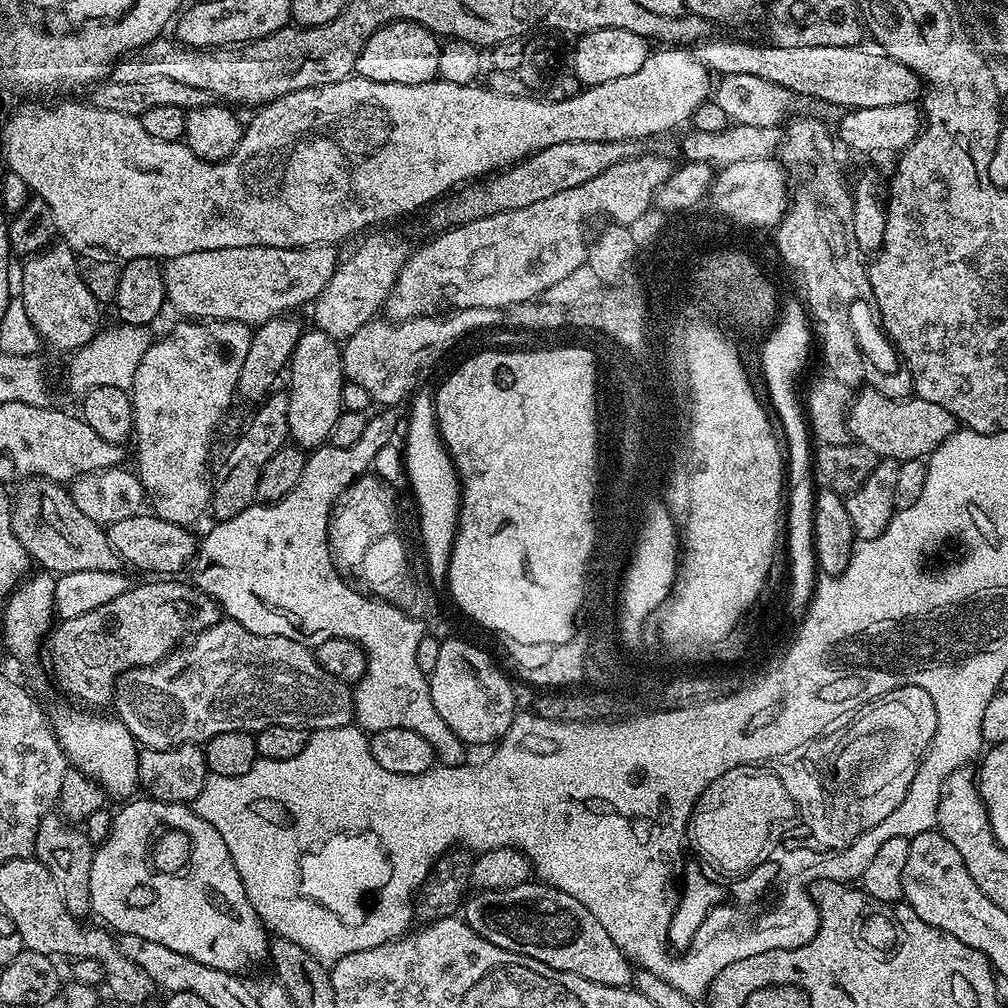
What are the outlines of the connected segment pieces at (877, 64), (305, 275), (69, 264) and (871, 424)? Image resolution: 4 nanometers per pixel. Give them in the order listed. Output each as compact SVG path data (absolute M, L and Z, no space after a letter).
M709 38L697 45L694 48L694 54L698 58L698 62L702 62L702 66L706 66L709 73L725 76L726 74L754 74L754 78L766 78L766 82L774 82L786 86L786 90L796 93L799 97L814 96L820 100L823 105L834 104L837 109L851 110L855 108L874 107L874 106L898 106L899 103L910 104L919 101L922 96L922 81L916 75L914 70L910 70L906 66L902 66L900 62L894 58L890 58L883 50L877 50L875 47L864 48L860 44L854 46L790 46L783 48L771 42L763 42L764 44L747 44L744 40L716 40L717 38Z
M331 244L309 248L234 246L222 250L198 250L165 259L164 281L167 303L197 321L237 320L249 326L289 313L290 308L311 305L334 278L337 249Z
M53 242L41 252L27 257L23 264L18 299L26 306L26 318L30 318L41 341L65 354L87 346L101 331L102 305L90 290L86 290L86 282L82 282L77 253L63 242Z
M867 386L855 393L852 405L848 408L849 437L855 443L870 446L877 458L885 460L923 461L957 430L958 421L954 414L950 414L950 410L942 410L942 406L934 406L934 402L919 398L886 398L886 394Z

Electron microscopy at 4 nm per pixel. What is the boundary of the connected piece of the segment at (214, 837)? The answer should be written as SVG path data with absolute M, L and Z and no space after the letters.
M132 798L120 813L116 812L109 826L109 836L93 851L92 865L90 866L90 902L92 912L100 915L105 925L113 933L138 938L150 938L150 942L159 942L169 950L178 950L178 954L186 954L186 958L194 958L194 962L202 962L202 966L214 966L214 970L226 970L237 974L247 973L247 968L255 964L265 963L268 960L268 946L270 932L266 925L258 918L256 906L246 898L246 886L242 886L242 878L238 878L238 870L234 866L234 858L230 858L230 850L226 850L226 842L222 842L222 834L218 834L216 827L206 818L196 812L195 807L188 804L171 804L151 798L136 800Z

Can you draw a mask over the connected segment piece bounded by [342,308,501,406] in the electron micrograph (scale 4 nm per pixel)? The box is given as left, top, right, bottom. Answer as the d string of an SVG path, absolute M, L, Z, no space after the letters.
M458 308L439 316L371 320L362 326L362 330L354 330L354 334L343 341L344 375L351 383L362 386L362 390L366 390L366 394L370 394L377 405L396 406L392 404L398 403L408 391L407 396L417 387L416 375L435 352L446 351L455 340L479 328L488 330L499 325L500 316L501 313L494 308Z

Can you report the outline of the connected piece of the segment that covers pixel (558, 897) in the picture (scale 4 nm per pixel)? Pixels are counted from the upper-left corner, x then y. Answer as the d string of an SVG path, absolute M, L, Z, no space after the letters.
M543 882L521 883L513 888L493 888L480 890L469 895L462 904L462 919L478 933L486 942L494 942L494 946L502 946L502 950L510 950L514 954L526 954L530 958L538 958L544 968L562 970L566 974L574 974L578 978L586 978L586 982L598 982L602 986L626 988L633 983L634 965L618 946L614 946L614 938L606 934L602 922L578 902L578 898L570 898L557 888L551 888Z

